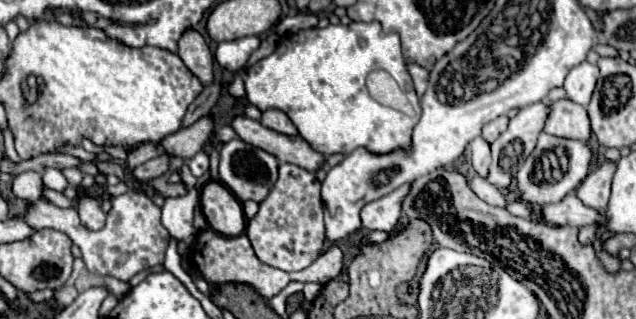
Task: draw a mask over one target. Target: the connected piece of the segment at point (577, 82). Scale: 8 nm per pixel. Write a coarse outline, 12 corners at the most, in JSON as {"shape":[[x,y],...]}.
{"shape":[[582,62],[564,82],[568,98],[588,106],[598,66]]}

